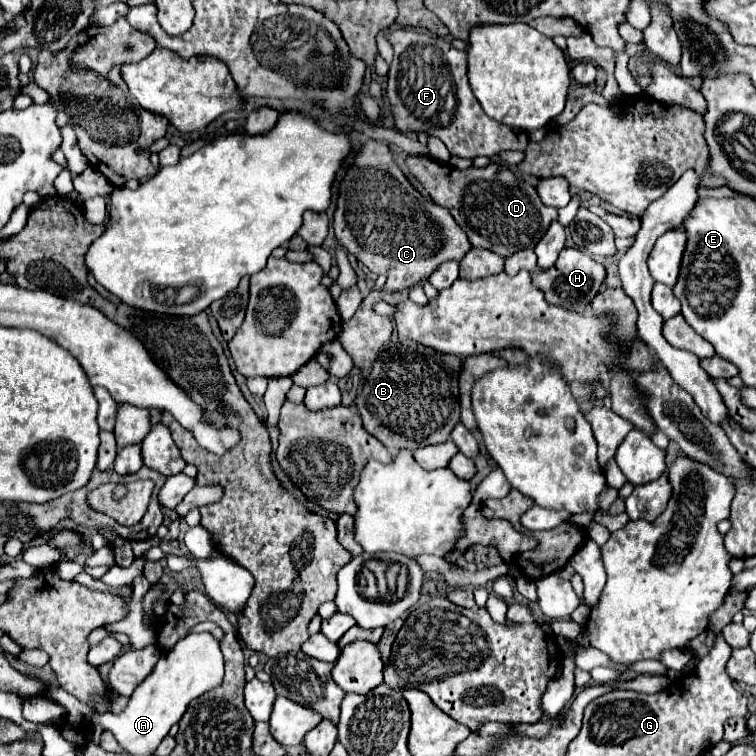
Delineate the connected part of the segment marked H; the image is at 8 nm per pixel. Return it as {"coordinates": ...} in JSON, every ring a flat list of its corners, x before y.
{"coordinates":[[563,248,559,254,559,260,555,262,553,268,547,268,539,274,533,274,533,284,543,290,545,300,549,304,567,308,567,310,575,310,579,314,585,312,585,308,589,308,591,300,597,296,597,292,601,290,603,282,605,282,605,268,603,264,595,262,589,254,577,250,577,248]]}

